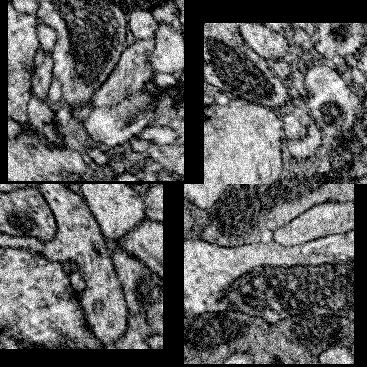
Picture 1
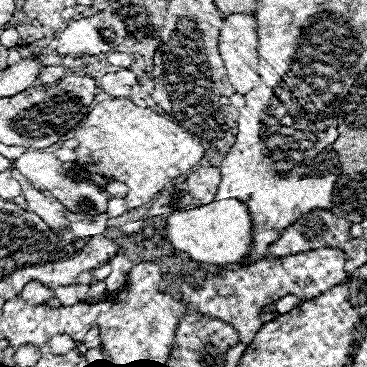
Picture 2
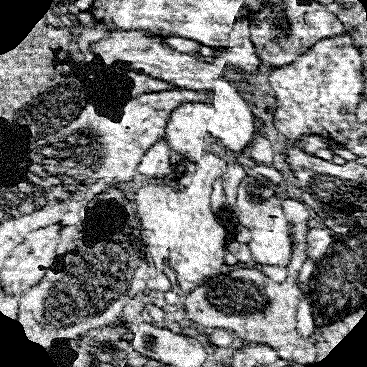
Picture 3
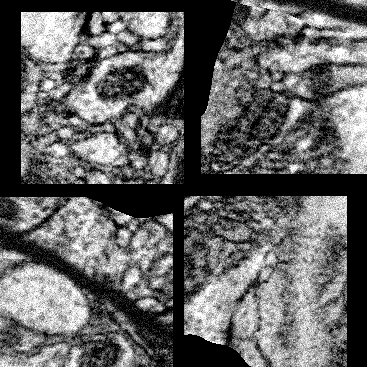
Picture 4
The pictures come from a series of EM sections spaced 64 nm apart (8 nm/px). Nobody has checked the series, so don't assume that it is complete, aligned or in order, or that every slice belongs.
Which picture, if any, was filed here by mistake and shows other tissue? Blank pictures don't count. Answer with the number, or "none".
none

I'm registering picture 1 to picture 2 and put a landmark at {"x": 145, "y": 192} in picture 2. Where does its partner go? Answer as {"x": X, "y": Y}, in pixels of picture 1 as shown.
{"x": 174, "y": 160}

